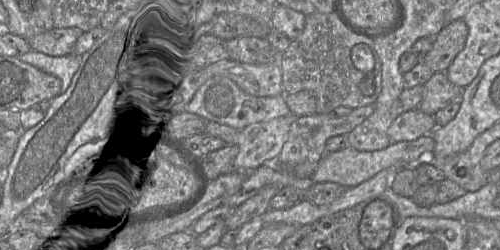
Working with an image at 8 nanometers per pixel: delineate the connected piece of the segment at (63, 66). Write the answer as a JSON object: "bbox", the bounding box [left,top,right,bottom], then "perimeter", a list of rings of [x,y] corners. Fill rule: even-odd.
{"bbox":[17,49,82,93],"perimeter":[[[32,49],[17,58],[46,73],[58,77],[62,82],[61,93],[64,93],[69,88],[82,61],[81,56],[74,53],[65,56],[51,56]]]}

